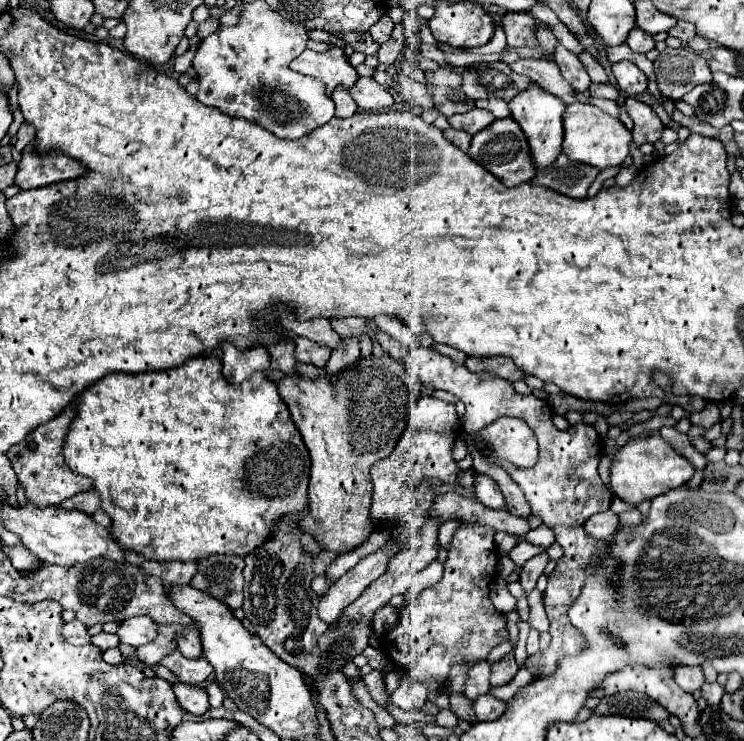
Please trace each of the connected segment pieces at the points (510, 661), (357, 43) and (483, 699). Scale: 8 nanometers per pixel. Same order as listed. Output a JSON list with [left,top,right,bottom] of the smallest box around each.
[[491,653,519,687],[337,33,379,55],[473,693,505,721]]

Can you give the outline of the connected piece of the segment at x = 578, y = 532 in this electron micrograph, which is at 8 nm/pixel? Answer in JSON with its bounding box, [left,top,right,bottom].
[377,331,611,677]

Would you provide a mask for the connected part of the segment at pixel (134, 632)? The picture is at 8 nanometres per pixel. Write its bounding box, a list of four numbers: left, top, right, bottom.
[117,617,157,647]

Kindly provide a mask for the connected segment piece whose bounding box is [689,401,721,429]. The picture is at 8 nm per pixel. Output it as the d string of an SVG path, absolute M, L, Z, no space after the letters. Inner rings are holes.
M709 401L707 405L705 405L705 409L703 411L695 411L695 413L691 413L691 423L693 425L701 425L701 427L705 427L705 429L709 429L713 423L717 423L719 421L719 405L717 403L713 403L713 401Z

